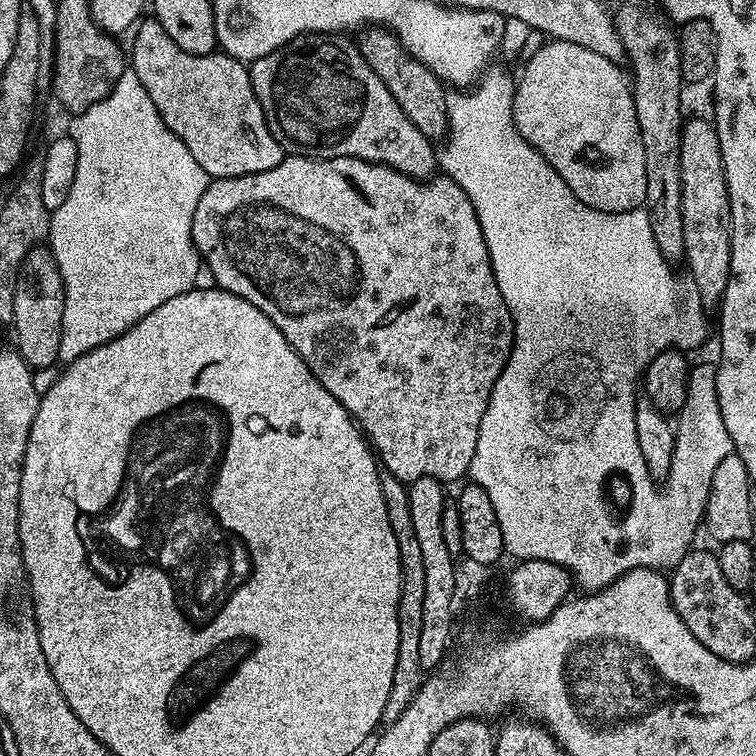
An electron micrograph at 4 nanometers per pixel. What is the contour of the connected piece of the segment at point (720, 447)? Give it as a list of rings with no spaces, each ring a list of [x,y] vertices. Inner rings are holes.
[[[493,63],[487,69],[482,83],[475,89],[475,92],[477,91],[476,96],[468,96],[472,94],[465,94],[460,90],[452,90],[447,93],[447,143],[443,145],[443,147],[445,146],[444,149],[442,147],[439,149],[438,164],[443,175],[450,177],[454,182],[458,182],[458,186],[462,186],[462,190],[466,190],[466,198],[470,198],[470,202],[474,202],[474,210],[478,214],[478,222],[482,222],[482,234],[486,238],[486,246],[490,250],[490,262],[494,266],[494,278],[498,282],[498,290],[502,290],[502,298],[506,302],[506,306],[512,304],[510,314],[516,312],[516,318],[513,320],[514,338],[524,336],[524,328],[520,328],[520,324],[524,324],[524,320],[528,320],[528,340],[536,340],[536,372],[532,372],[532,360],[524,360],[524,356],[520,356],[520,348],[514,348],[516,349],[516,356],[510,354],[498,382],[494,382],[490,402],[486,406],[486,414],[482,414],[482,422],[478,426],[478,446],[474,450],[474,458],[468,467],[468,476],[471,483],[482,486],[482,490],[486,490],[486,494],[490,497],[490,502],[494,506],[494,514],[498,514],[498,526],[502,526],[502,542],[504,543],[505,553],[509,557],[511,555],[516,556],[512,558],[517,561],[545,560],[546,562],[554,562],[559,568],[565,568],[566,571],[571,572],[573,581],[579,587],[581,584],[584,587],[581,589],[585,593],[591,594],[599,592],[607,584],[613,584],[619,576],[626,574],[632,568],[671,569],[690,551],[693,547],[692,539],[696,536],[696,527],[698,529],[701,527],[704,518],[704,507],[712,489],[714,470],[718,470],[718,462],[722,462],[722,458],[733,455],[734,449],[730,434],[726,434],[726,422],[722,422],[722,410],[718,410],[717,365],[715,363],[700,364],[697,368],[695,365],[690,372],[690,395],[688,401],[684,404],[682,413],[682,419],[684,419],[682,454],[677,455],[674,460],[676,489],[673,490],[672,496],[663,496],[656,489],[659,488],[657,481],[653,480],[652,475],[648,473],[646,460],[642,458],[642,450],[638,447],[638,430],[634,430],[634,410],[638,399],[637,393],[628,396],[628,392],[620,392],[620,384],[628,384],[628,380],[632,380],[639,385],[648,364],[655,358],[657,353],[652,350],[652,324],[656,324],[656,320],[652,320],[652,316],[650,316],[648,322],[636,322],[636,320],[620,322],[618,320],[618,322],[612,324],[608,316],[600,320],[600,312],[598,312],[600,308],[596,306],[596,296],[594,296],[596,294],[594,286],[596,284],[606,284],[606,280],[608,280],[608,284],[610,284],[610,280],[612,280],[612,284],[632,284],[624,276],[616,276],[618,272],[622,274],[622,270],[604,270],[604,268],[653,268],[650,272],[648,270],[642,272],[642,276],[646,274],[644,284],[654,284],[655,281],[662,278],[661,272],[656,270],[656,264],[652,264],[652,248],[658,248],[658,242],[652,244],[654,230],[648,232],[650,218],[647,211],[644,210],[635,212],[594,210],[590,206],[586,206],[586,202],[582,202],[576,197],[574,190],[570,190],[570,186],[566,186],[566,182],[562,182],[558,170],[554,170],[554,166],[550,166],[550,162],[546,162],[546,158],[542,158],[542,154],[538,149],[530,146],[526,142],[526,138],[522,138],[522,134],[518,134],[518,126],[514,122],[514,98],[516,97],[517,81],[514,76],[511,76],[503,68],[505,65],[499,63]],[[475,124],[476,144],[460,144],[467,138],[468,128],[474,127]],[[540,372],[560,372],[560,376],[568,376],[568,380],[580,380],[580,376],[584,376],[584,380],[612,380],[612,384],[616,384],[616,392],[588,392],[588,388],[584,388],[584,384],[580,384],[580,388],[564,388],[564,380],[560,380],[560,384],[552,384],[552,376],[540,376]],[[612,475],[621,476],[624,479],[625,486],[628,487],[628,509],[621,516],[612,509],[611,502],[604,497],[604,483]],[[656,544],[664,544],[664,556],[656,556]]]

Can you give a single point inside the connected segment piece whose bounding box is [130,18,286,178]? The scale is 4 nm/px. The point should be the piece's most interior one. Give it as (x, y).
(208, 100)

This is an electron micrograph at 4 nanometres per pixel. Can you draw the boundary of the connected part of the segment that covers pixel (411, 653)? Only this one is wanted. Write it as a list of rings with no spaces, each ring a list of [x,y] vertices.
[[[386,471],[380,473],[382,499],[386,502],[386,515],[390,518],[390,530],[394,530],[394,539],[398,544],[398,562],[402,562],[402,590],[398,598],[398,663],[394,666],[394,682],[390,682],[390,698],[386,698],[386,710],[383,723],[394,723],[410,706],[426,679],[425,665],[420,663],[418,645],[422,639],[422,601],[426,595],[426,569],[422,563],[422,550],[414,530],[414,521],[410,515],[408,484],[394,478]]]

